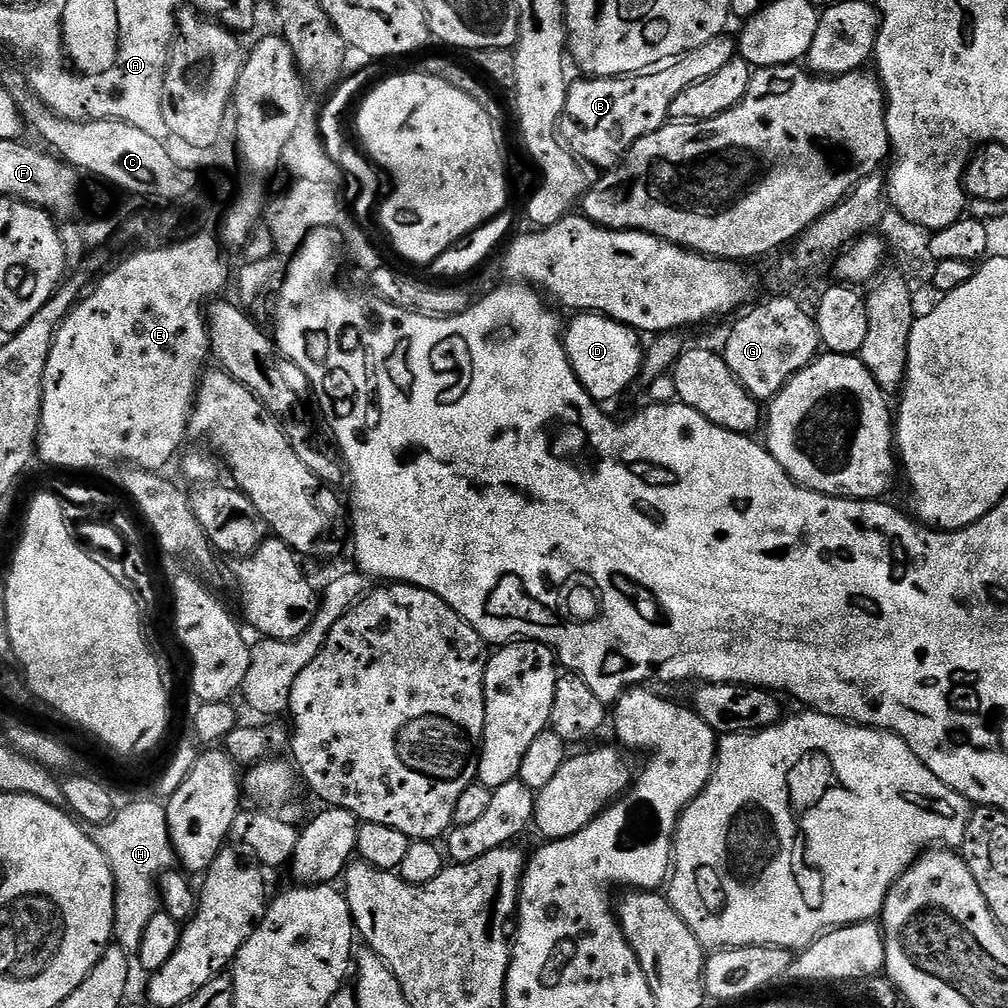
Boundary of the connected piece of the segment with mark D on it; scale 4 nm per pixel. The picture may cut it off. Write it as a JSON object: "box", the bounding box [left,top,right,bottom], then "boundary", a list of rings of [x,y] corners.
{"box":[562,314,646,402],"boundary":[[[576,314],[571,318],[573,320],[569,324],[567,321],[562,339],[574,374],[580,379],[580,385],[597,402],[618,399],[636,379],[641,379],[646,351],[645,345],[640,345],[641,333],[599,314]]]}

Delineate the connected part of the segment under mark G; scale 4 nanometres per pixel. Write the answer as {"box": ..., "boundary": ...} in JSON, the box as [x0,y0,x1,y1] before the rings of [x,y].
{"box":[722,296,822,402],"boundary":[[[780,296],[765,308],[748,312],[732,328],[728,341],[722,347],[726,366],[738,378],[738,382],[758,402],[771,401],[780,393],[794,374],[798,374],[817,356],[822,345],[813,313],[808,312],[796,300]]]}

